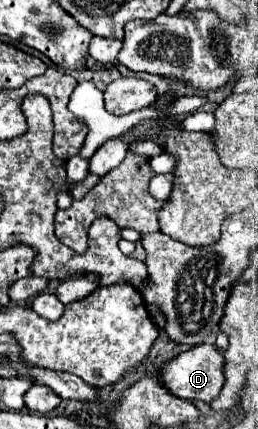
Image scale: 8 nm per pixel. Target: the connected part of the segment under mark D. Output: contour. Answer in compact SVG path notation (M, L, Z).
M200 344L188 352L182 352L180 356L176 356L174 360L170 360L162 370L160 370L160 382L170 388L170 392L178 398L184 400L204 400L204 402L212 402L216 400L216 396L220 394L220 388L224 384L224 356L220 350L216 350L216 346L210 344Z

